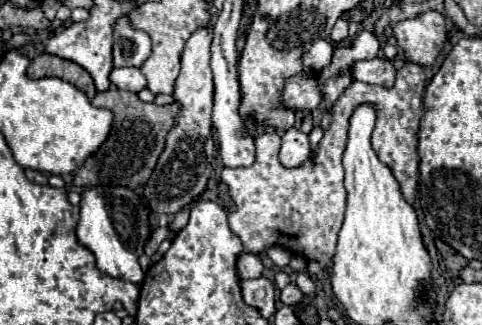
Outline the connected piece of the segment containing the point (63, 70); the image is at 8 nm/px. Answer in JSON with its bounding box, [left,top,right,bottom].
[28,53,96,99]

